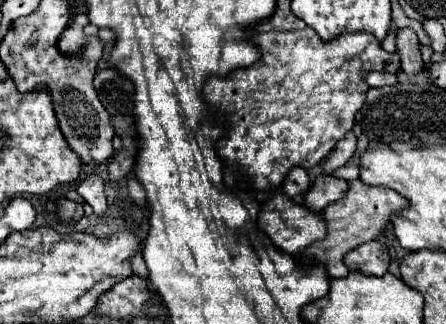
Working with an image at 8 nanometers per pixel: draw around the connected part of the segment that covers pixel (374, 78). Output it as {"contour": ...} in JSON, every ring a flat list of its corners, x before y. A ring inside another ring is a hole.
{"contour":[[368,73,368,75,366,75,366,83,368,83,370,87,394,85,394,83,396,83,396,75,392,75,392,73]]}

